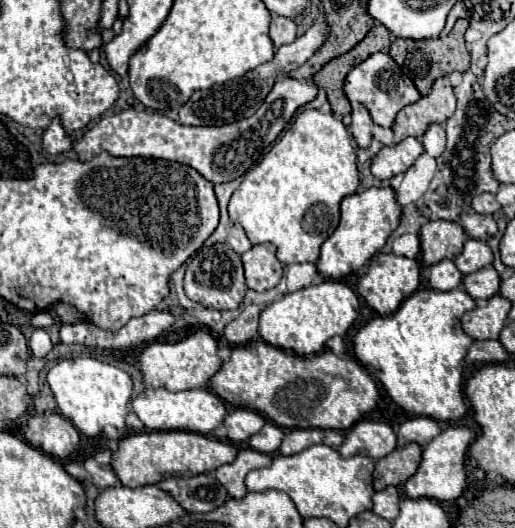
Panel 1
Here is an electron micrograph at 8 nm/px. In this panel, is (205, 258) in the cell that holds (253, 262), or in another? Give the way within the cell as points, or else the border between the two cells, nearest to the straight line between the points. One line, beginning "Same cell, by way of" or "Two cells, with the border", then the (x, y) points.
Two cells, with the border (240, 254), (243, 263), (245, 282), (247, 288)

